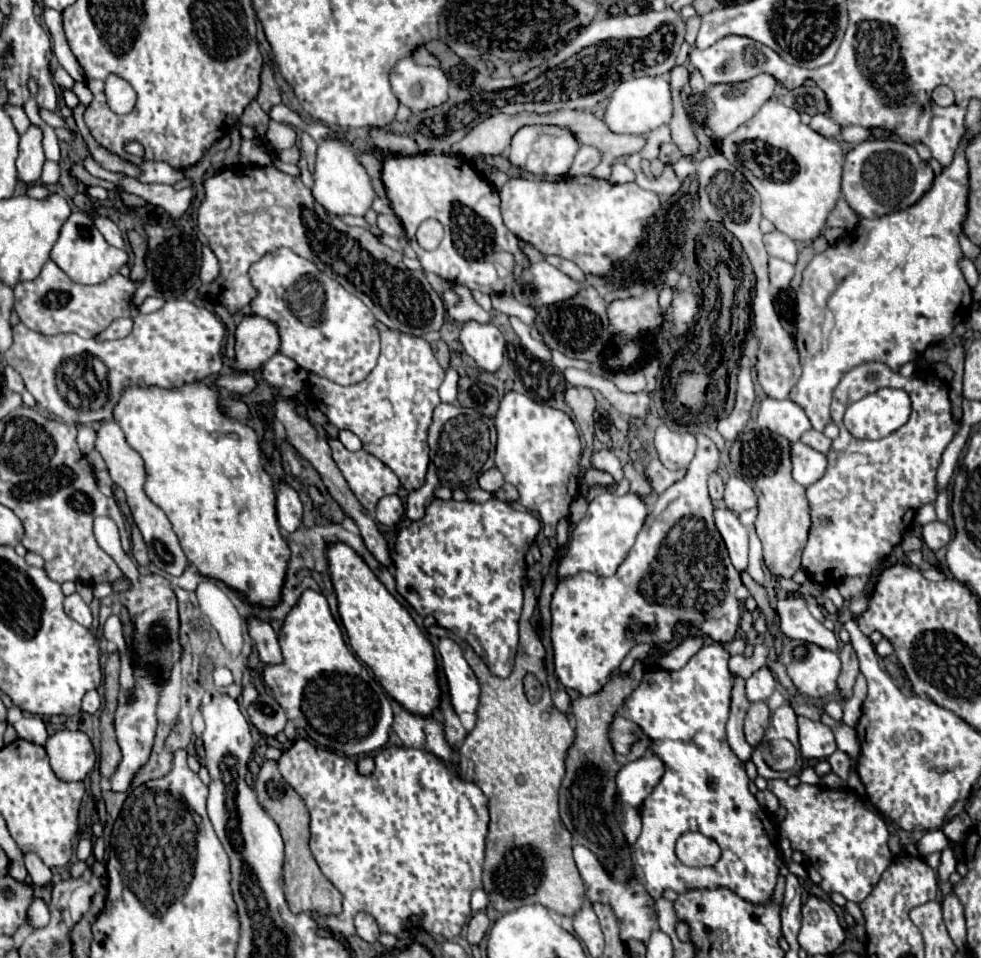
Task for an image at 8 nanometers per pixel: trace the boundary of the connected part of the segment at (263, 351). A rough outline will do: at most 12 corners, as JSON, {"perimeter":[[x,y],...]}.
{"perimeter":[[244,316],[236,328],[238,370],[258,370],[280,350],[278,326]]}

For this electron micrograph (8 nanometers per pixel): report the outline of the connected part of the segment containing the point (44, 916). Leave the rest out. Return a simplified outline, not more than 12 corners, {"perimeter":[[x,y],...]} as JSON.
{"perimeter":[[36,898],[28,910],[32,928],[48,924],[48,904]]}

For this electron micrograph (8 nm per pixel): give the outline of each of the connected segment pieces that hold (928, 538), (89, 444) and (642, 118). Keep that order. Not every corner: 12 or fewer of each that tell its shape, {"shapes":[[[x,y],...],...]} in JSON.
{"shapes":[[[942,522],[922,526],[922,540],[930,550],[950,542],[950,528]],[[78,426],[78,448],[88,454],[94,448],[96,430]],[[662,76],[618,84],[602,120],[614,134],[646,136],[668,124]]]}

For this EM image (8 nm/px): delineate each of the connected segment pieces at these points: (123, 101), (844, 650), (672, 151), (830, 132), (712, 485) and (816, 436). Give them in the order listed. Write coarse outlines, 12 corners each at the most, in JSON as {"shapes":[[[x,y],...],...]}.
{"shapes":[[[118,74],[106,80],[108,106],[128,114],[136,104],[134,88]],[[842,644],[842,672],[838,688],[844,698],[852,694],[860,672],[852,644]],[[660,146],[660,160],[674,164],[678,160],[678,146]],[[816,114],[810,120],[818,134],[834,138],[840,134],[838,126],[830,116]],[[718,472],[708,476],[712,500],[722,500],[724,482]],[[808,430],[800,440],[826,454],[832,440],[818,430]]]}

